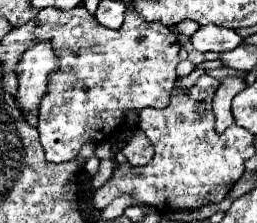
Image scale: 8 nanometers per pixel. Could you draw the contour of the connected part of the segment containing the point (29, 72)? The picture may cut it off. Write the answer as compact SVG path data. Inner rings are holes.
M40 43L24 53L24 59L18 65L18 105L24 111L38 111L38 103L44 97L48 75L56 69L56 53L48 43Z

